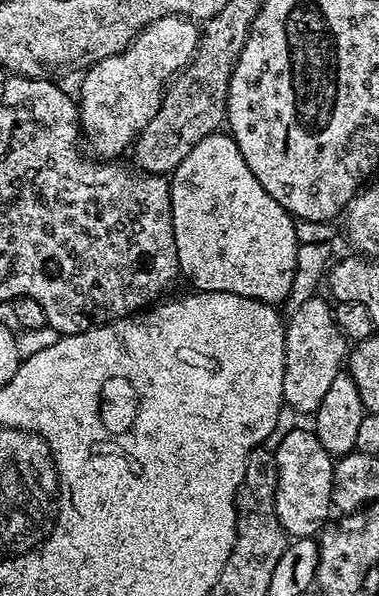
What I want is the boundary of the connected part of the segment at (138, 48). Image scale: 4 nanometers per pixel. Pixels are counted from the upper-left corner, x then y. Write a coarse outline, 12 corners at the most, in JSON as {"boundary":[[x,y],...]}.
{"boundary":[[157,19],[82,74],[80,126],[118,158],[195,58],[200,26]]}

